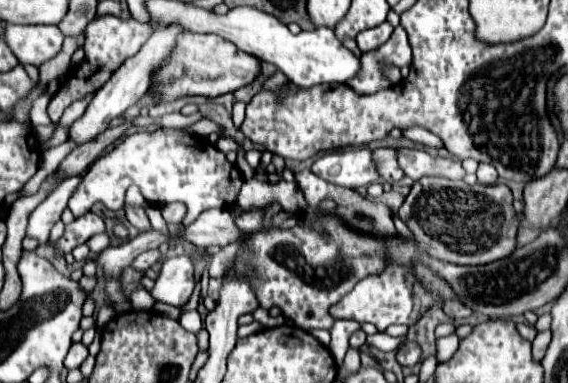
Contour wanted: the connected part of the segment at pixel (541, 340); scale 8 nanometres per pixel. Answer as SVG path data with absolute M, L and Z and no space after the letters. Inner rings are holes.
M551 331L537 333L537 337L535 337L535 341L533 341L533 359L535 359L535 361L541 361L541 359L543 359L549 341L551 341Z

